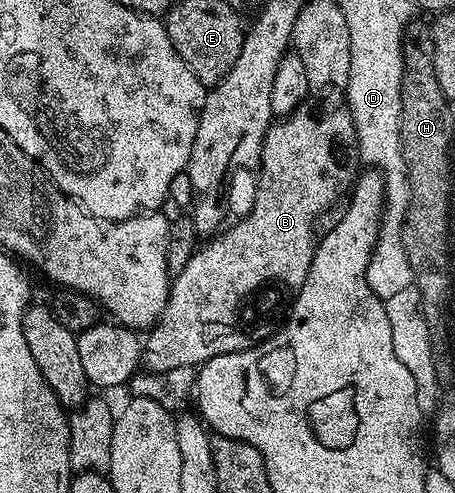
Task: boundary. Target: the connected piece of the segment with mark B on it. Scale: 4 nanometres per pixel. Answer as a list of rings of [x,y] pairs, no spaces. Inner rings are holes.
[[[329,106],[321,110],[325,112],[316,112],[309,107],[296,108],[289,116],[270,124],[265,131],[261,163],[256,173],[257,193],[253,196],[249,216],[243,217],[238,224],[230,223],[224,230],[206,239],[198,247],[191,262],[183,266],[178,276],[172,277],[167,306],[148,333],[149,340],[147,336],[147,343],[143,348],[143,364],[148,371],[172,370],[177,366],[197,368],[219,354],[231,354],[238,352],[240,348],[250,347],[255,337],[245,325],[245,311],[249,308],[248,296],[262,288],[263,291],[288,301],[303,286],[313,261],[313,223],[320,218],[321,211],[340,194],[345,180],[354,179],[353,163],[358,163],[359,160],[355,122],[348,107]]]

